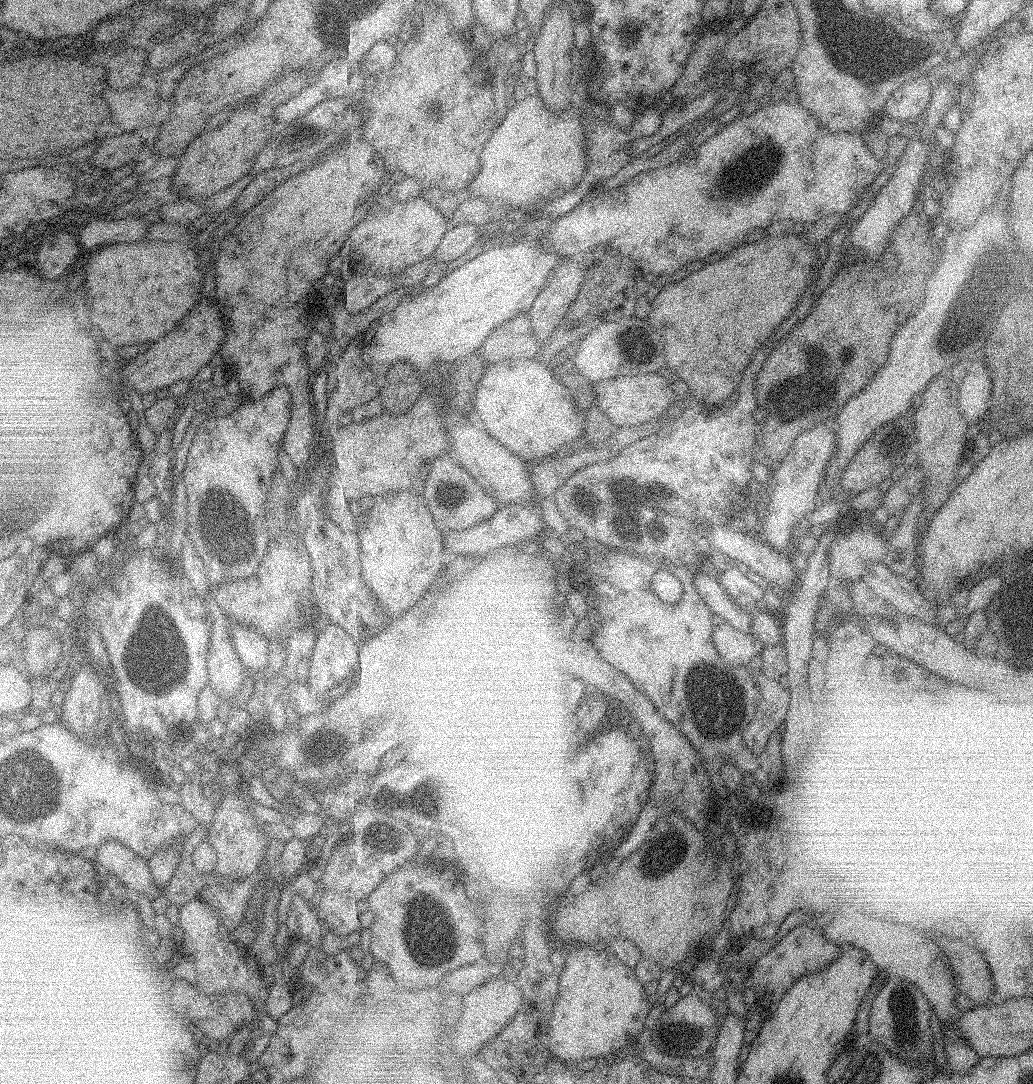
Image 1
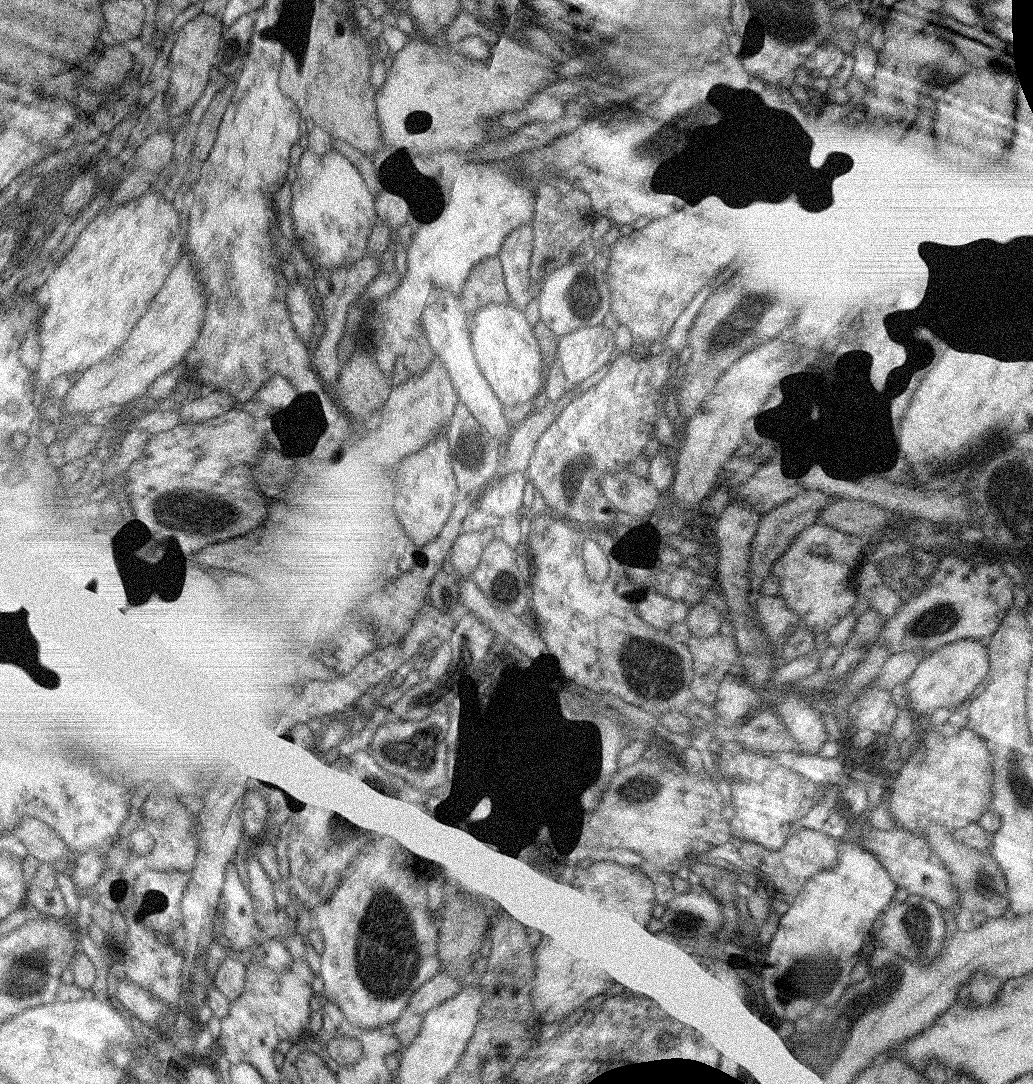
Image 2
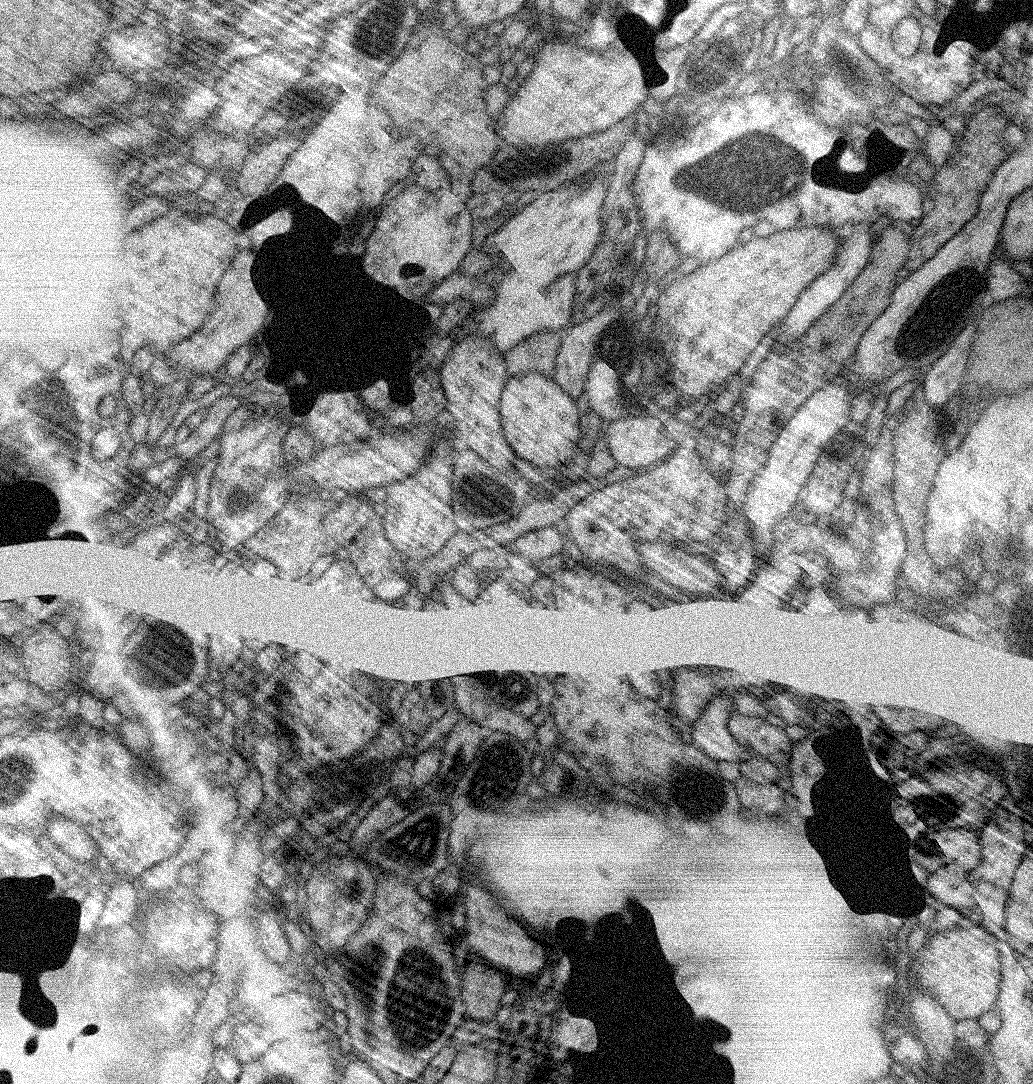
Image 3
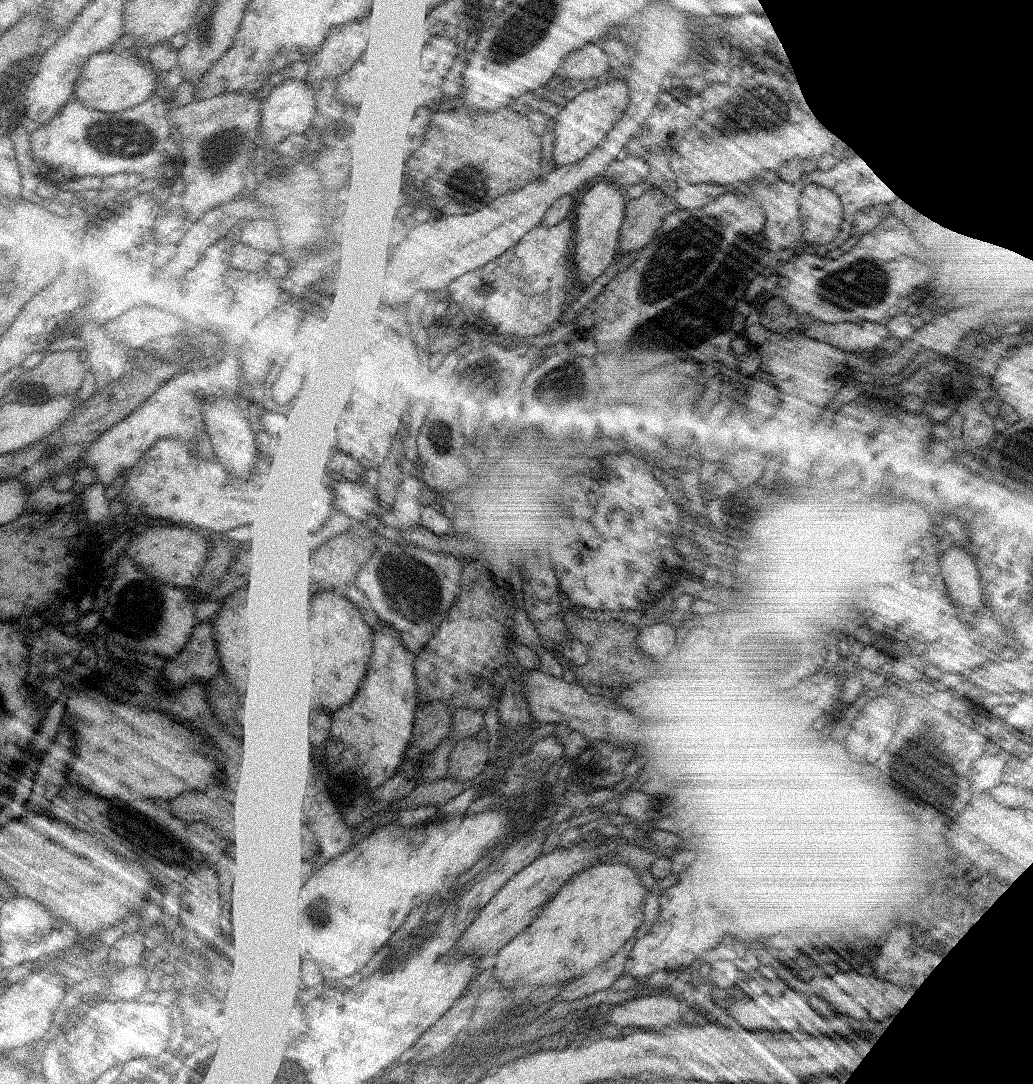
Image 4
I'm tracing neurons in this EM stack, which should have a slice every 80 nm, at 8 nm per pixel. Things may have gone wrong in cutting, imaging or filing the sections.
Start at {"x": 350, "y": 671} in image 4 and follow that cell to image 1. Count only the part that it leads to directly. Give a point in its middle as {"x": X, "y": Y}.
{"x": 529, "y": 413}

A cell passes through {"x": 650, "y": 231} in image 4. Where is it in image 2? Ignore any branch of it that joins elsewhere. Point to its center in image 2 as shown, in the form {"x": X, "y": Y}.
{"x": 463, "y": 930}

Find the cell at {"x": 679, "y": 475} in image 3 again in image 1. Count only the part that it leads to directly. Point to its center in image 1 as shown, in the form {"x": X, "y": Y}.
{"x": 634, "y": 505}

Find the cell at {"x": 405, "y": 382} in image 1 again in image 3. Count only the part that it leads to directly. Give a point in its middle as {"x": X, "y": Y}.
{"x": 426, "y": 397}

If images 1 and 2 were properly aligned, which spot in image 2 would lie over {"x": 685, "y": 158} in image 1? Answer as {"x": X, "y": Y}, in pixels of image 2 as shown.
{"x": 644, "y": 112}

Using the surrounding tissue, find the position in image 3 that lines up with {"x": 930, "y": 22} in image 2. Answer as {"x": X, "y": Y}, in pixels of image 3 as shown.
{"x": 1016, "y": 129}

